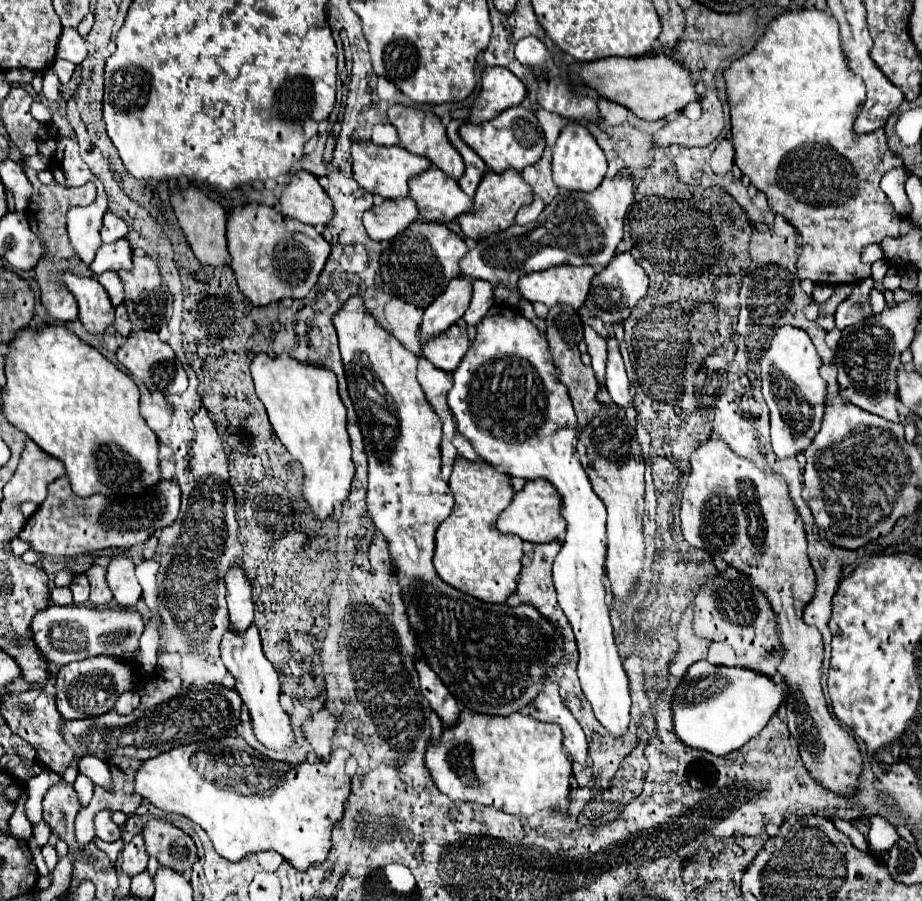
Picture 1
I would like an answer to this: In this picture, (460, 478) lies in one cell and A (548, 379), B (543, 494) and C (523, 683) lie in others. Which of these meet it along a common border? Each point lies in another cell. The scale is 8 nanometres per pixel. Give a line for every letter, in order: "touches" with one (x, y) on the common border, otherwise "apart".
A: touches (496, 467)
B: touches (497, 521)
C: touches (435, 567)

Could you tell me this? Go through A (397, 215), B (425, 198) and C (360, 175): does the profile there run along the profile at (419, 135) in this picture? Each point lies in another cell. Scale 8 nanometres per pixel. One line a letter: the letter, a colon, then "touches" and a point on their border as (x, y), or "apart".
A: apart
B: touches (445, 172)
C: touches (416, 154)

